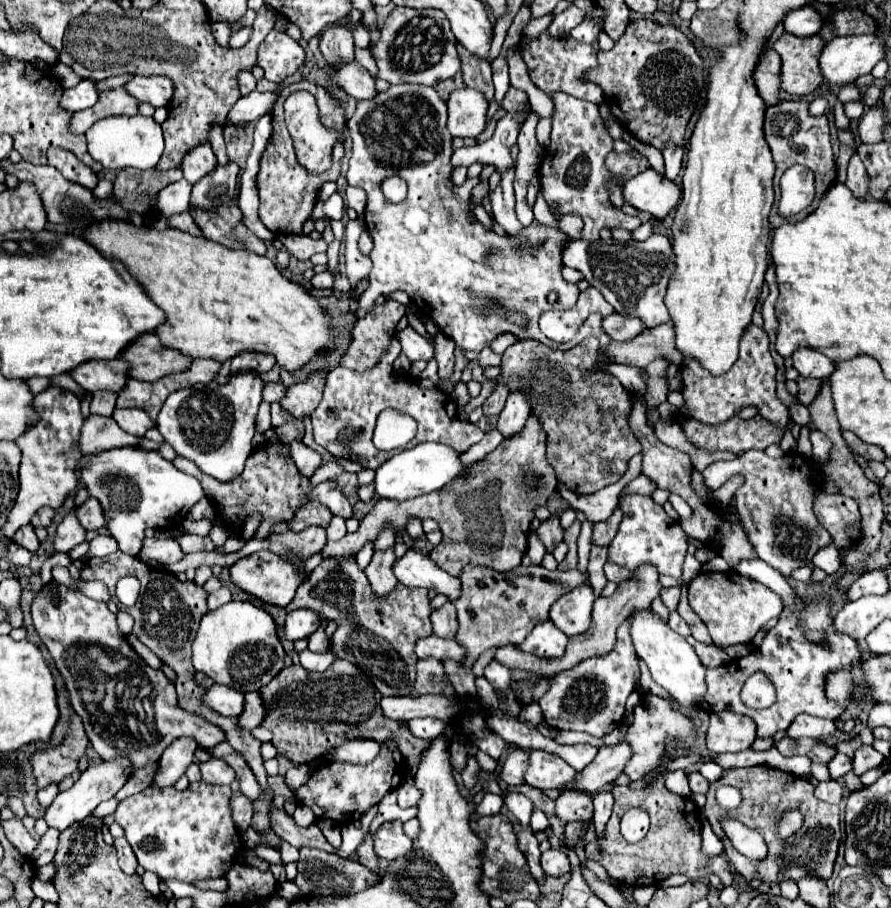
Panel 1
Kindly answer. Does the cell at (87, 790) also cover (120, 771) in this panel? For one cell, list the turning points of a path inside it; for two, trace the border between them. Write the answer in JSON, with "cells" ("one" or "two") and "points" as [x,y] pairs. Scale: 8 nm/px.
{"cells":"one","points":[[85,786]]}

